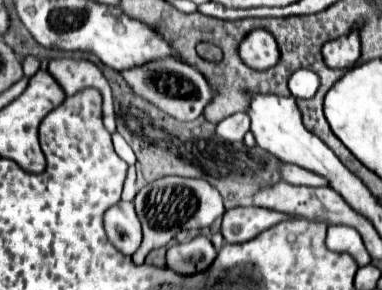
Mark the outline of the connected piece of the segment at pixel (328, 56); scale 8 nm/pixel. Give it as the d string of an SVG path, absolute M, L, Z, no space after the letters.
M352 28L348 34L328 40L322 46L322 56L328 68L338 68L338 70L352 68L358 62L360 54L362 54L362 46L360 46L358 28Z

